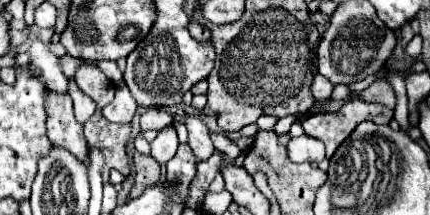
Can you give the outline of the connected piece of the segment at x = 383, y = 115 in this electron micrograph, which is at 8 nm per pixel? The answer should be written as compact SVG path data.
M353 99L341 105L341 109L335 113L311 115L307 121L303 121L303 129L307 135L321 139L327 147L327 157L331 157L361 121L373 121L377 125L385 125L391 119L393 111L389 107Z

